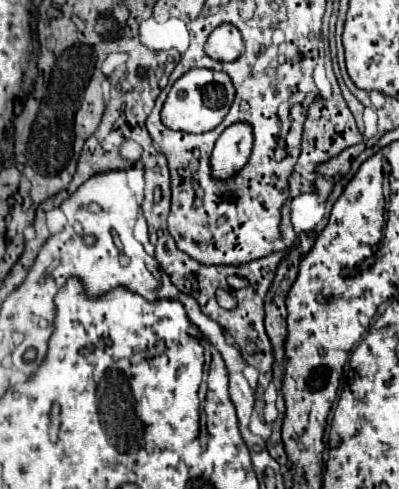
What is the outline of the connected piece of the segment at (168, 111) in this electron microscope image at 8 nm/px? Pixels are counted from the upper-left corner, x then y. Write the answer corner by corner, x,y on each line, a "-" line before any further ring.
190,69
184,73
168,93
162,107
162,123
174,131
204,133
220,125
234,101
234,85
228,73
214,69

